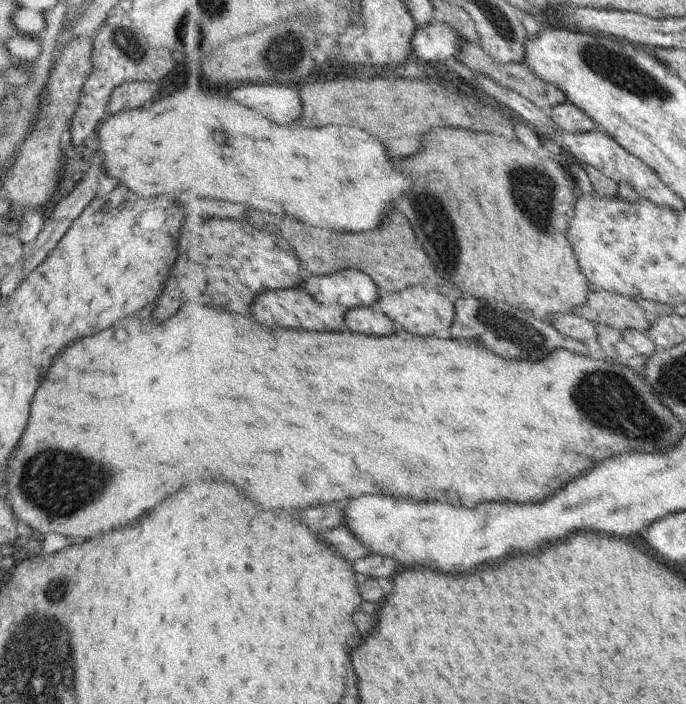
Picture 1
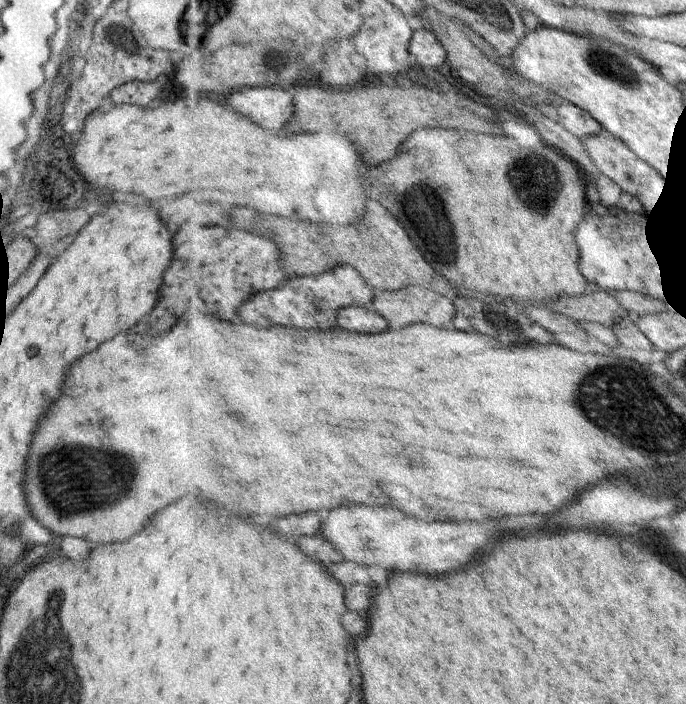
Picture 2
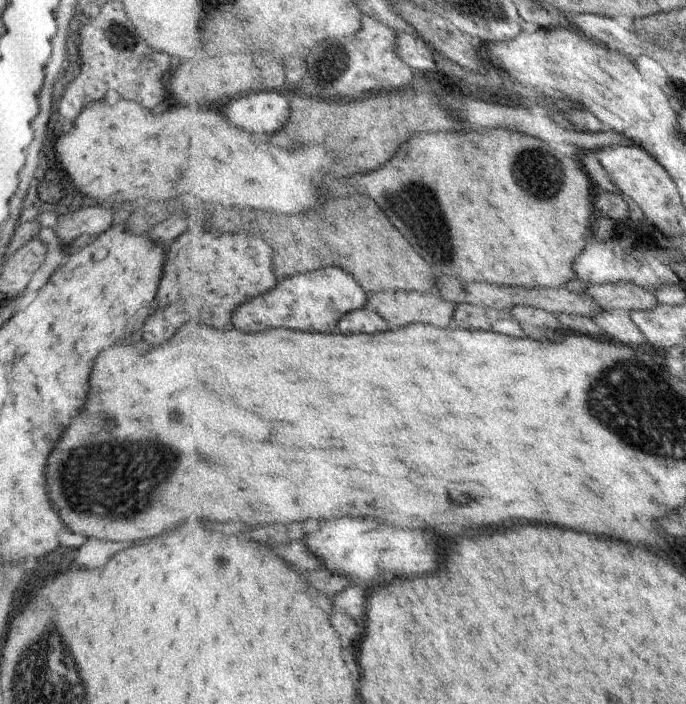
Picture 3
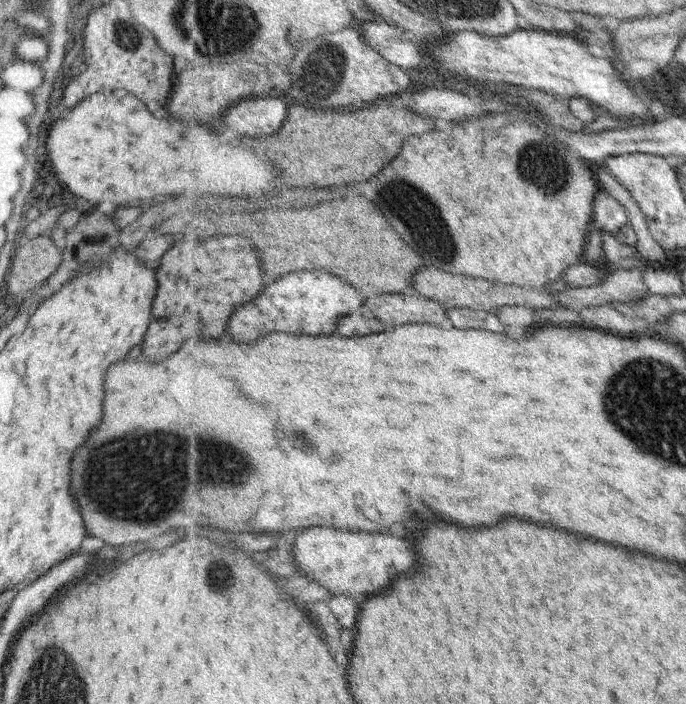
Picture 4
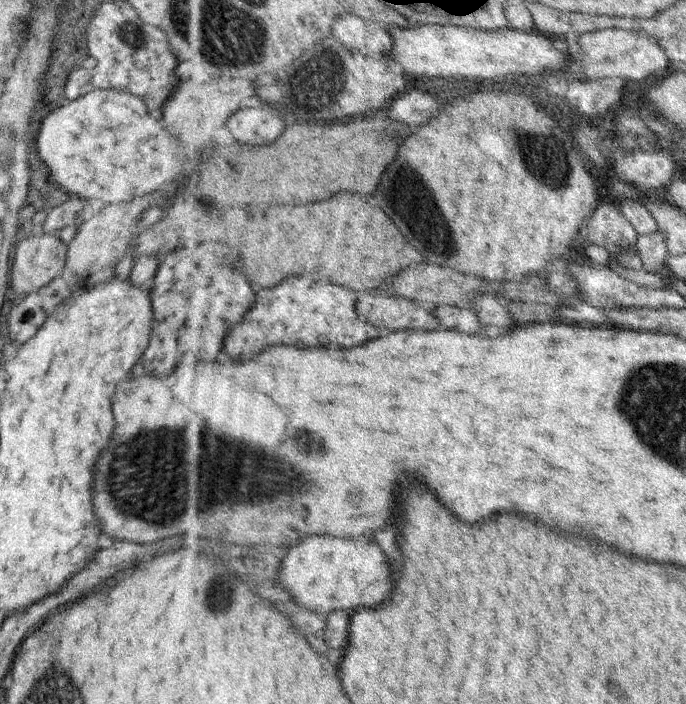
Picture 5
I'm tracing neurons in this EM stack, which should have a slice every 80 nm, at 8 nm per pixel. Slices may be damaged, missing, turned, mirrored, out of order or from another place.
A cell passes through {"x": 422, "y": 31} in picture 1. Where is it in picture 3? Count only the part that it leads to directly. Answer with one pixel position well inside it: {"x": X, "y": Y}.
{"x": 414, "y": 50}

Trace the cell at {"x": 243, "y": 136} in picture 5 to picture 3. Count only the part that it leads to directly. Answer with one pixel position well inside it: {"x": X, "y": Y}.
{"x": 263, "y": 113}

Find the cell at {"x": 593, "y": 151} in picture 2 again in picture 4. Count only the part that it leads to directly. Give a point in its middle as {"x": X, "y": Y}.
{"x": 652, "y": 180}

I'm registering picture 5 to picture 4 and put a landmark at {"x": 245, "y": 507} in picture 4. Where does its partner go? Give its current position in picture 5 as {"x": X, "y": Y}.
{"x": 245, "y": 507}

